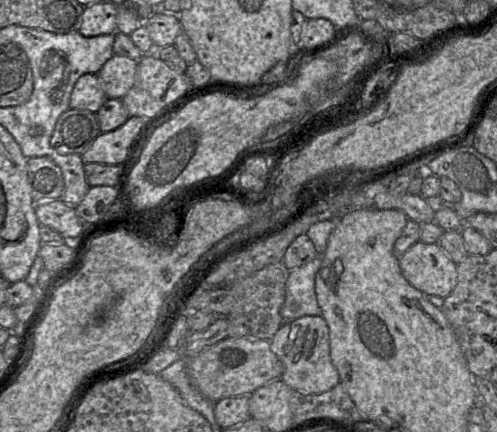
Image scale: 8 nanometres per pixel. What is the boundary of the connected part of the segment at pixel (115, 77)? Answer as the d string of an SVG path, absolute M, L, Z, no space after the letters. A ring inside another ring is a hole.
M114 54L98 72L99 80L109 99L122 99L135 83L138 62Z

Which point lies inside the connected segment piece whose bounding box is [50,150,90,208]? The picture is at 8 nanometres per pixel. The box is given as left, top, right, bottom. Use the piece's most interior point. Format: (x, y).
(72, 166)

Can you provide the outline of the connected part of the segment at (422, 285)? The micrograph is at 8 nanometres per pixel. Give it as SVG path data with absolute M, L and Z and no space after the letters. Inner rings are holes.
M417 241L399 257L399 266L404 278L424 294L446 298L457 285L457 264L438 243Z

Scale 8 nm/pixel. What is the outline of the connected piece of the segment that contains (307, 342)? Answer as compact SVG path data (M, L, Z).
M303 316L284 323L270 341L271 350L283 364L281 380L302 394L321 394L340 383L337 369L330 358L330 337L322 316Z

